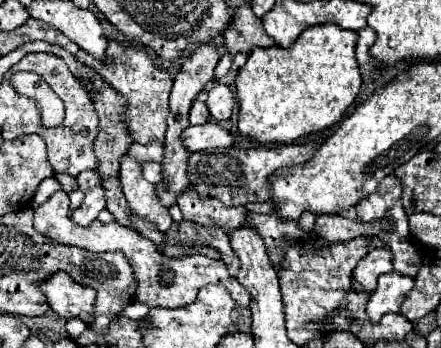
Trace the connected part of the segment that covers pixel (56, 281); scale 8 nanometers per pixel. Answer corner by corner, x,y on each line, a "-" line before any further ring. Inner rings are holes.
54,273
48,281
40,283
40,289
48,297
50,309
64,319
82,319
84,323
92,321
92,309
96,303
96,291
84,287
66,273

